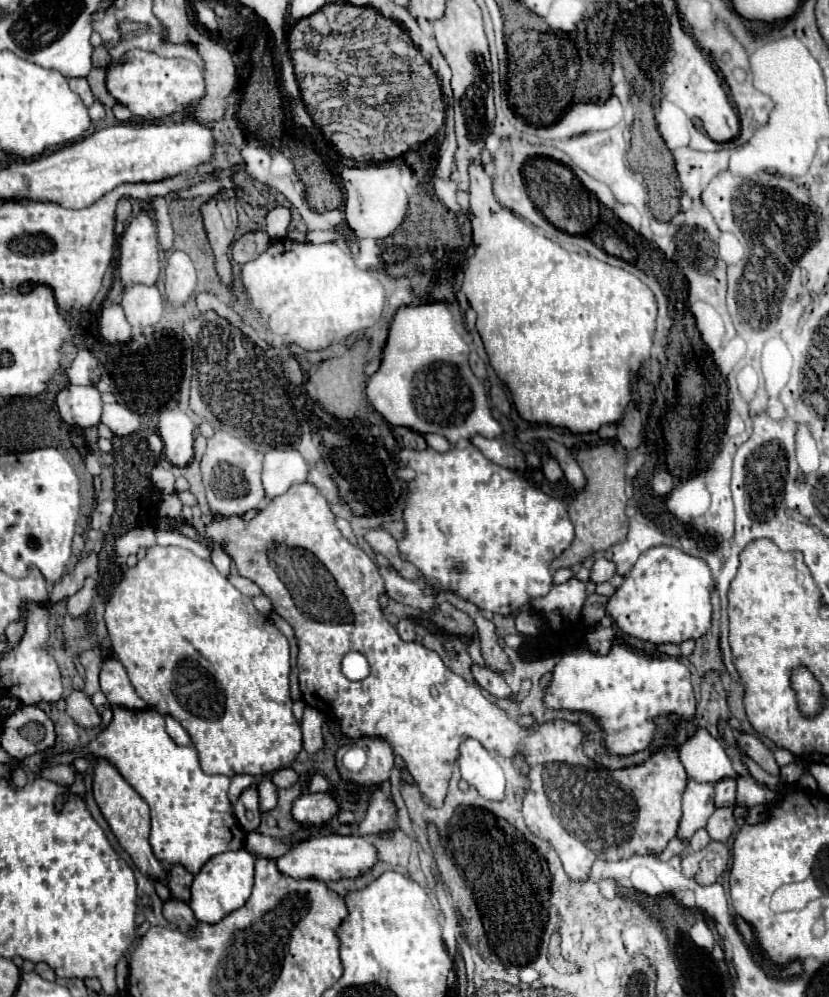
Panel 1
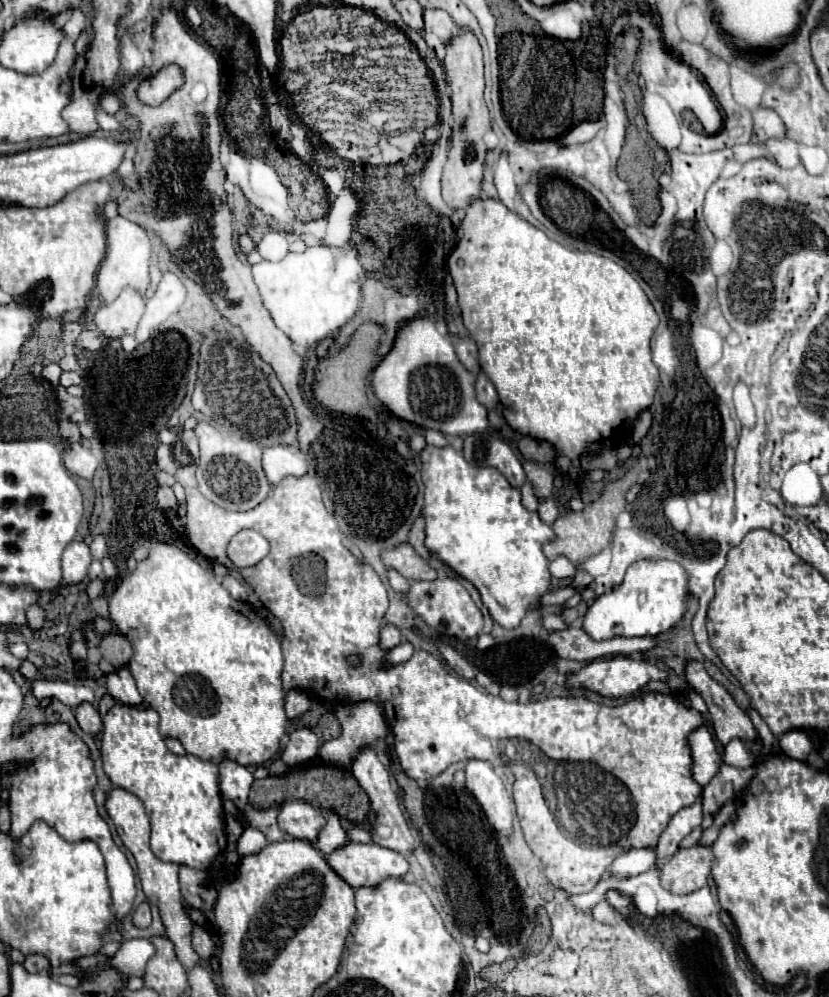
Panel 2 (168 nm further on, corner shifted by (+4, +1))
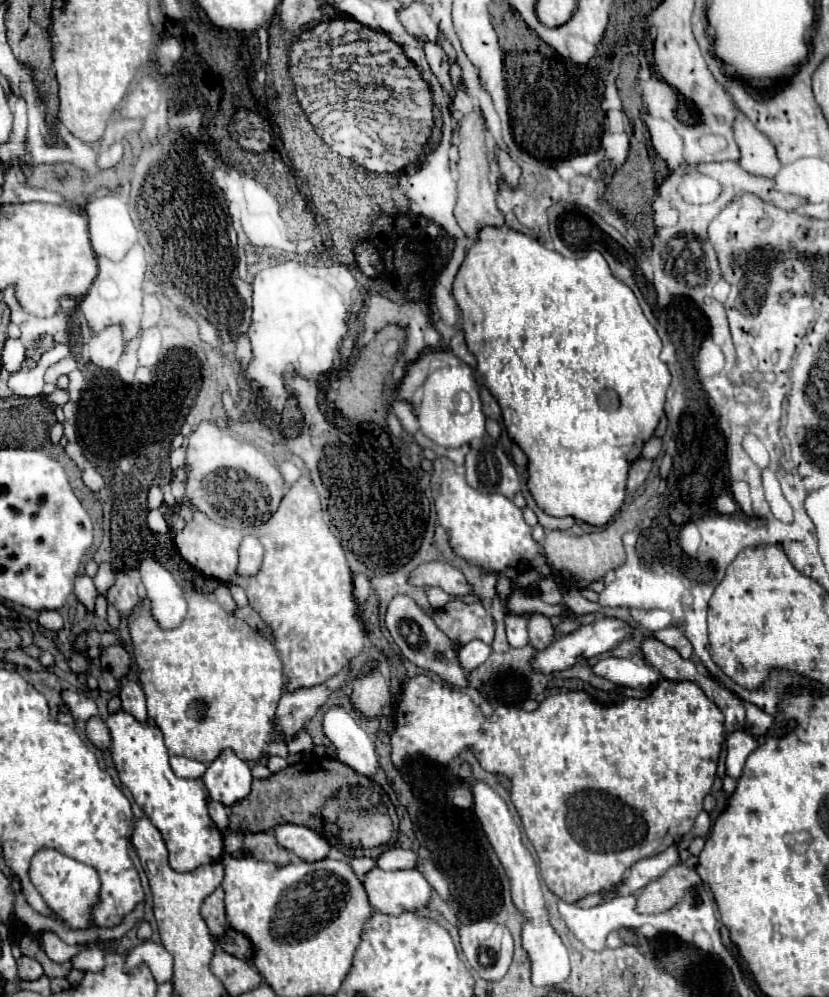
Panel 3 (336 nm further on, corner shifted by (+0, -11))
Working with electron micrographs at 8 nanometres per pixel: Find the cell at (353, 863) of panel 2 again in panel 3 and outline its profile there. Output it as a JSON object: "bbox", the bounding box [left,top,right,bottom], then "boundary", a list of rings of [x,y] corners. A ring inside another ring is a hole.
{"bbox":[364,868,432,916],"boundary":[[[374,868],[364,876],[364,888],[370,904],[382,914],[392,916],[398,916],[406,910],[420,910],[428,906],[432,898],[432,886],[418,870],[386,872]]]}

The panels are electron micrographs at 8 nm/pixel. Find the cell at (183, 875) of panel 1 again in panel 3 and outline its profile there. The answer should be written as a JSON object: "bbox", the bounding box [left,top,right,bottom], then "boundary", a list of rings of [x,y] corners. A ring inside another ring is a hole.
{"bbox":[202,888,228,940],"boundary":[[[216,888],[208,898],[206,904],[202,904],[202,916],[214,936],[214,940],[222,938],[228,922],[226,922],[226,910],[224,910],[224,890]]]}

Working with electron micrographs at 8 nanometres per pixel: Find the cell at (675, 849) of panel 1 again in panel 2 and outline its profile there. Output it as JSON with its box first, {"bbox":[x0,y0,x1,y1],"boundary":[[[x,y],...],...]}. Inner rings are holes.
{"bbox":[612,848,664,876],"boundary":[[[632,848],[628,852],[622,852],[612,862],[612,874],[616,876],[634,876],[642,874],[654,866],[660,866],[664,860],[656,854],[654,848]]]}

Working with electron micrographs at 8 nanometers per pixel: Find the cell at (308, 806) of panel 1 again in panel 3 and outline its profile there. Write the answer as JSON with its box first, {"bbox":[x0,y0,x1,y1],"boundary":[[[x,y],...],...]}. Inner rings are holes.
{"bbox":[274,824,330,862],"boundary":[[[296,824],[276,826],[274,836],[282,848],[294,852],[304,862],[324,860],[330,850],[328,842],[320,834],[316,834],[314,830],[310,830],[306,826],[296,826]]]}

